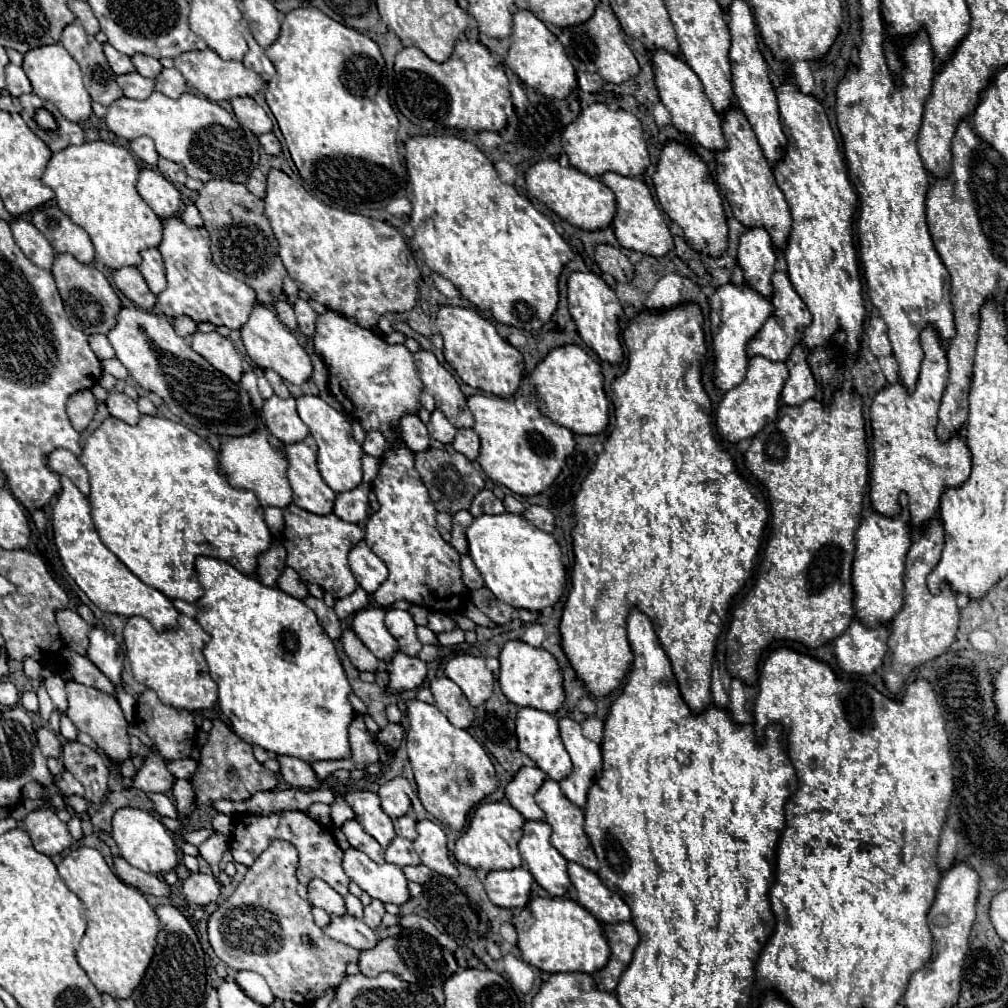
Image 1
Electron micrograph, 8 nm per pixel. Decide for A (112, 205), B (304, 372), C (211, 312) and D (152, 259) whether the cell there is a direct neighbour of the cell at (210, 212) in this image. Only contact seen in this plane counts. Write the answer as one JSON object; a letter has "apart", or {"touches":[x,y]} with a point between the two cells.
{"A":"apart","B":{"touches":[264,304]},"C":{"touches":[226,271]},"D":"apart"}

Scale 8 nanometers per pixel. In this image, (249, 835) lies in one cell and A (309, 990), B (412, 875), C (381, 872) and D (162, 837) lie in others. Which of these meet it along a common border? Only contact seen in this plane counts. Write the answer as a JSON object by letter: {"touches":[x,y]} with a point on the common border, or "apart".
{"A":{"touches":[294,849]},"B":"apart","C":{"touches":[343,869]},"D":"apart"}

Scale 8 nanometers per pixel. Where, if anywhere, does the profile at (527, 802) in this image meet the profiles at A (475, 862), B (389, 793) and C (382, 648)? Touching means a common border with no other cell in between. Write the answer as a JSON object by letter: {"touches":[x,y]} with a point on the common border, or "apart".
{"A":{"touches":[515,809]},"B":"apart","C":"apart"}

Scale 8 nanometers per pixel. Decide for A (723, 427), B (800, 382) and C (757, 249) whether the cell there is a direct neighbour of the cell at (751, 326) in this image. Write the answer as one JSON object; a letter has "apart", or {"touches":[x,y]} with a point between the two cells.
{"A":{"touches":[743,377]},"B":"apart","C":{"touches":[756,291]}}

